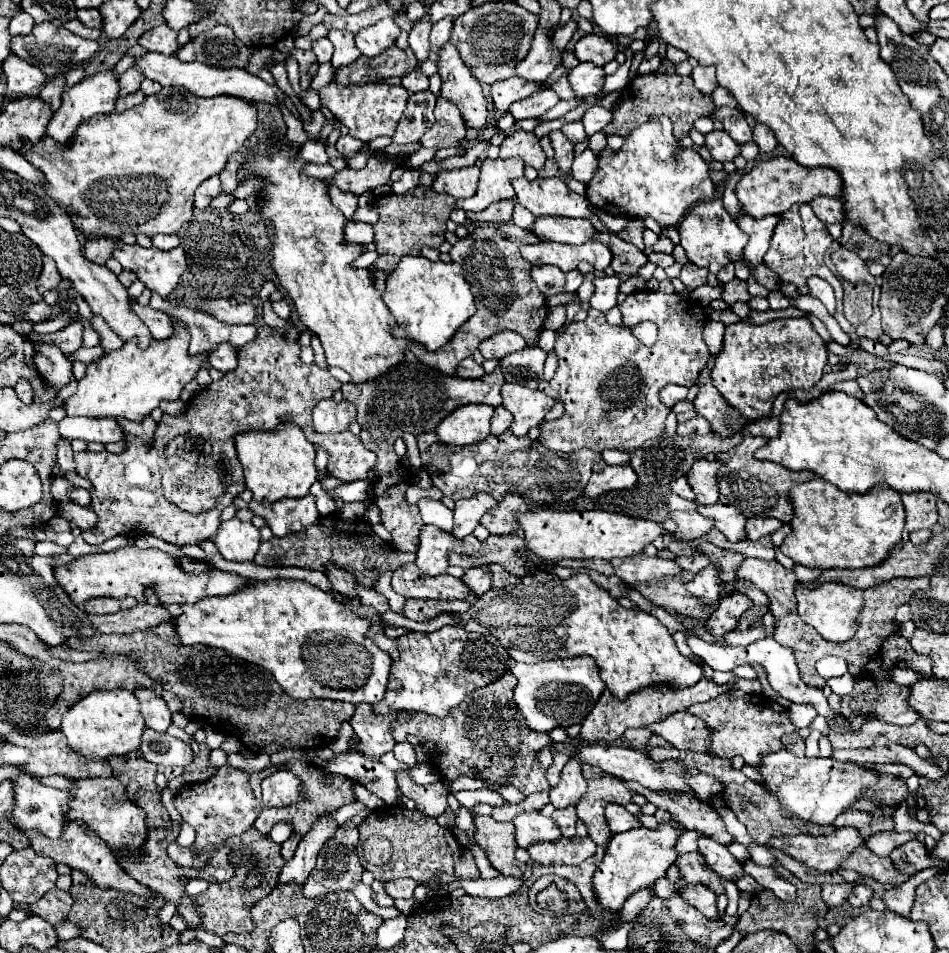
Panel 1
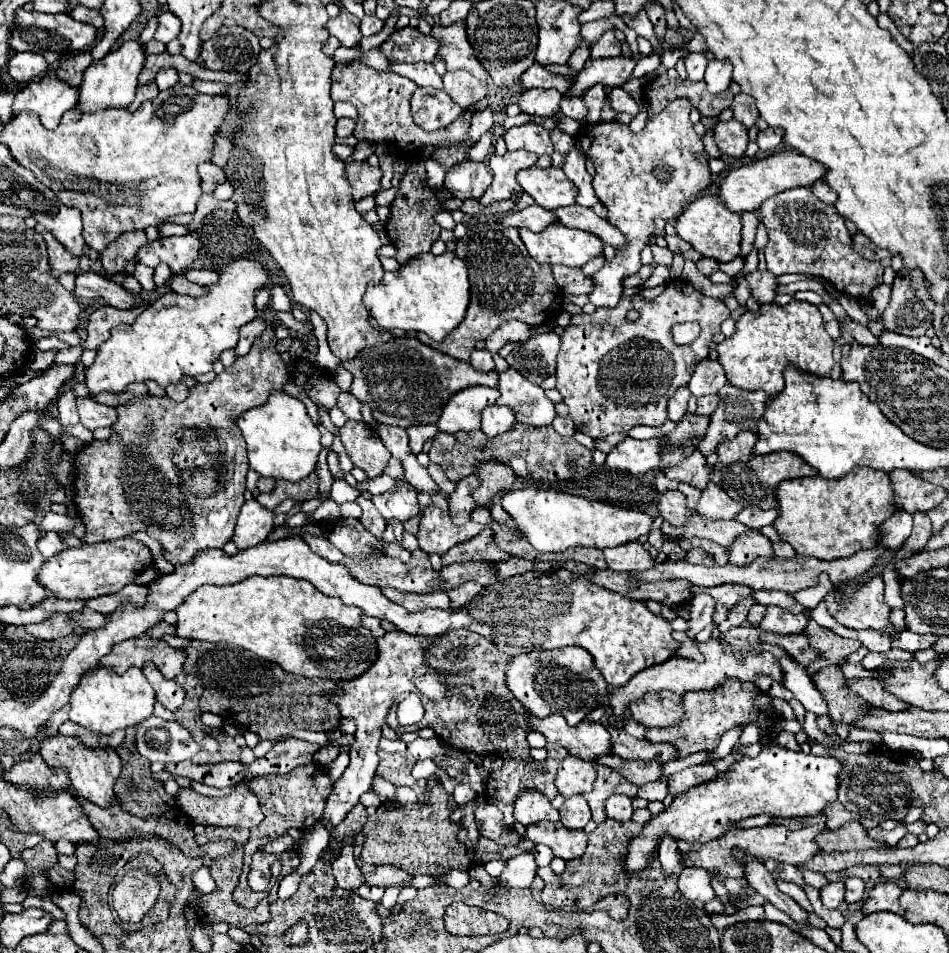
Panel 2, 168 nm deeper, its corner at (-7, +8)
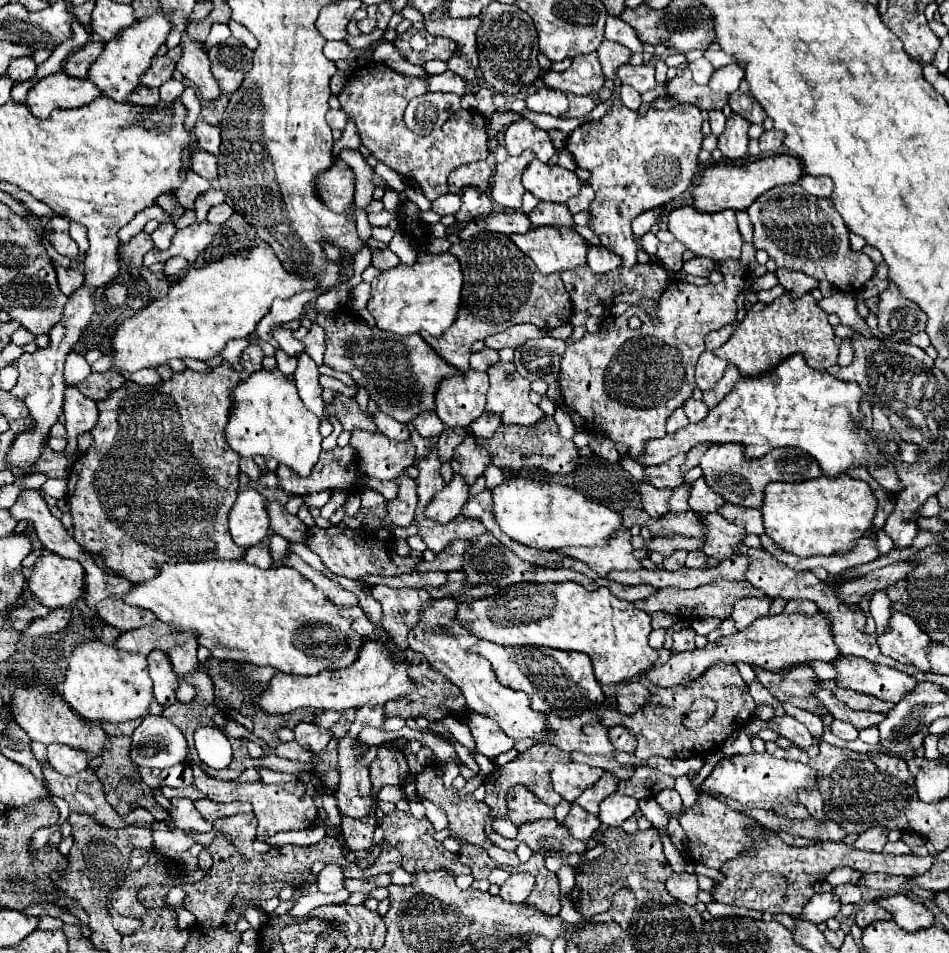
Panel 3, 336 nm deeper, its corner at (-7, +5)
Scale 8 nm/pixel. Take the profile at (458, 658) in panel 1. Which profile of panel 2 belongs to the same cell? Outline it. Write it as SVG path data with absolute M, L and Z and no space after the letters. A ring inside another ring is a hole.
M400 630L386 632L386 636L378 638L378 658L364 676L358 676L356 680L344 680L344 684L336 684L336 692L332 692L332 702L340 708L340 714L344 718L356 720L356 742L350 748L350 766L342 774L342 778L334 784L332 794L328 796L324 818L332 824L340 824L344 816L350 812L350 808L360 800L364 792L370 790L372 778L376 774L378 766L378 740L380 740L380 728L384 724L384 718L390 710L390 706L402 696L418 690L420 694L428 698L440 698L446 692L444 676L442 672L432 672L432 668L424 662L424 652L428 650L432 638L426 636L412 636Z

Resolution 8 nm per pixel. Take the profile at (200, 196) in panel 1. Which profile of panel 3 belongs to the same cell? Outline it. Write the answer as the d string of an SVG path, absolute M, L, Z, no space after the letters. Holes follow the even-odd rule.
M196 149L194 161L192 161L192 171L196 175L200 175L202 179L206 179L206 181L218 179L218 163L216 163L216 157L214 155L208 155L208 153L200 151L200 149Z

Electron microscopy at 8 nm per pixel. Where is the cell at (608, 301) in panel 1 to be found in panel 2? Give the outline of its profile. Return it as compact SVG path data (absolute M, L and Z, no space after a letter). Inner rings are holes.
M678 98L660 114L648 118L640 132L632 132L626 124L612 120L586 124L574 136L582 154L594 162L594 190L608 210L606 220L614 228L620 228L628 240L628 248L616 248L616 256L592 276L594 292L590 294L590 302L596 308L614 308L618 304L624 290L622 280L636 274L642 266L638 252L648 244L652 222L656 218L676 220L710 184L708 154L692 128L690 110L692 104Z

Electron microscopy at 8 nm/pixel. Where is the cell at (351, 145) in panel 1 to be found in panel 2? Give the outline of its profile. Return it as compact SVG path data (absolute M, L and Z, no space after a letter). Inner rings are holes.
M338 118L336 120L336 136L344 138L344 136L350 136L354 130L354 120L352 118Z

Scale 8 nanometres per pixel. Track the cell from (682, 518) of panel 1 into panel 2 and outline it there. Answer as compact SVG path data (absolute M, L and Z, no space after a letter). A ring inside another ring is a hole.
M666 490L660 494L658 498L658 510L660 510L660 516L670 522L672 526L682 526L688 522L688 518L696 512L688 510L686 508L686 502L684 502L684 494L678 492L678 490Z

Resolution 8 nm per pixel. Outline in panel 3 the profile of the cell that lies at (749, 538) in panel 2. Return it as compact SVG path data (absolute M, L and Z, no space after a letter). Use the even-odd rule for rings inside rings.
M718 513L706 515L704 519L706 519L708 537L704 539L702 551L718 561L734 557L736 549L742 545L744 537L746 537L746 531L742 527L736 527L734 523L728 523Z

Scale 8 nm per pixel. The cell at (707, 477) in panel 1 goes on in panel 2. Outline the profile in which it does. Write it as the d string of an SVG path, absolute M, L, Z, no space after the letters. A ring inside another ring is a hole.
M692 452L692 456L684 458L680 464L664 468L664 474L670 480L686 482L704 490L708 484L708 476L710 476L710 470L704 464L706 464L706 458L700 452Z

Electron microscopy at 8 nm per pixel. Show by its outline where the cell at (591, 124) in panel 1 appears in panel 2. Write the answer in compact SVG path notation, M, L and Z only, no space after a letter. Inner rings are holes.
M614 88L612 90L612 94L610 94L610 104L612 104L612 108L614 110L618 110L618 112L628 112L628 114L638 114L638 102L626 92L626 90L622 90L622 88Z

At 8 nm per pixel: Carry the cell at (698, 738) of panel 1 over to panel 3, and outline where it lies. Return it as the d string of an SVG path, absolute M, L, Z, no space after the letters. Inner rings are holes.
M630 681L630 683L622 683L620 687L616 687L616 705L618 711L624 715L632 715L640 709L644 709L650 701L650 691L640 685L638 681Z

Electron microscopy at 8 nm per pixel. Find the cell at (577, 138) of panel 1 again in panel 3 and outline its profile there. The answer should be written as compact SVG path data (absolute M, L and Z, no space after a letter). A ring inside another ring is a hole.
M568 95L570 107L564 113L564 117L584 117L586 113L590 113L596 105L590 97L576 97L576 95Z

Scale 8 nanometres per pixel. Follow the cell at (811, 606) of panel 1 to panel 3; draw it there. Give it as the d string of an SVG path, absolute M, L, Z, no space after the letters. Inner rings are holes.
M890 607L890 619L884 627L884 633L876 635L882 655L888 655L900 663L910 663L918 671L928 673L930 663L924 649L930 645L928 635L904 613L896 613Z

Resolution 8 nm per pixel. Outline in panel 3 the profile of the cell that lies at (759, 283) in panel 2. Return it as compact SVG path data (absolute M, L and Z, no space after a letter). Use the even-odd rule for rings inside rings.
M776 269L774 271L778 277L778 283L784 287L786 293L790 293L792 299L802 297L804 293L808 293L810 289L818 287L818 281L804 275L802 271L790 271L790 269Z

